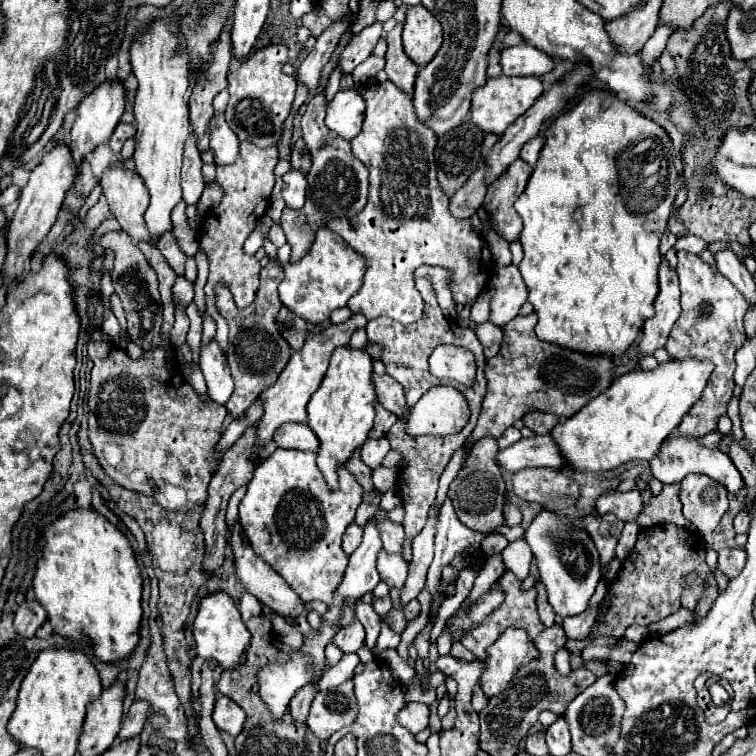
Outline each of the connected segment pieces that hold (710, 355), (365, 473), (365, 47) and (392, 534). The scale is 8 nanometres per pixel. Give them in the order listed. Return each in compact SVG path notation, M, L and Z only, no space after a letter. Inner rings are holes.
M680 250L676 272L682 290L682 314L676 320L664 348L668 350L672 360L684 360L684 358L710 360L714 364L714 372L708 378L702 398L688 410L688 414L682 418L680 426L672 432L672 436L700 438L700 434L706 434L708 430L716 428L718 418L726 412L726 406L732 398L734 370L736 370L734 354L746 342L744 314L748 312L750 304L726 276L714 272L712 266L702 262L696 254Z
M360 448L352 454L352 460L350 462L346 462L346 468L356 476L356 480L360 480L362 482L362 486L364 486L364 490L366 492L370 492L374 486L372 486L372 480L370 480L370 474L372 474L372 470L360 460Z
M376 22L368 28L364 28L362 32L358 32L356 36L352 36L352 40L344 48L344 52L340 56L340 62L338 62L344 74L350 74L360 62L364 62L372 54L376 42L382 36L382 26L384 26L382 22Z
M384 520L384 522L380 522L380 532L382 532L384 550L386 550L388 554L392 554L392 552L394 552L394 554L402 554L402 542L404 542L404 538L406 538L402 524Z

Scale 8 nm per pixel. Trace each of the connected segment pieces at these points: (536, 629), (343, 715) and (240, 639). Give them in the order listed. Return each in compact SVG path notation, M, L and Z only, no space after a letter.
M504 570L504 574L496 580L496 586L504 592L504 602L494 610L494 612L490 612L486 618L484 618L484 622L480 622L476 628L472 628L470 632L466 632L464 636L462 636L462 644L470 650L470 652L474 652L476 654L476 658L480 660L484 660L484 658L488 658L488 646L506 630L506 628L522 628L522 630L526 630L528 632L528 636L530 638L534 638L534 636L538 636L542 630L544 630L544 624L540 622L540 618L538 618L538 612L536 612L536 590L534 588L530 588L530 590L522 590L522 582L510 572L510 570Z
M346 680L336 688L316 694L306 724L320 742L326 742L340 728L354 724L356 716L358 704L354 696L354 682Z
M216 592L206 596L200 602L198 616L194 620L194 640L196 640L196 654L204 660L214 660L220 664L222 670L236 670L246 662L246 648L250 646L250 632L242 622L240 610L236 608L234 600L224 594Z

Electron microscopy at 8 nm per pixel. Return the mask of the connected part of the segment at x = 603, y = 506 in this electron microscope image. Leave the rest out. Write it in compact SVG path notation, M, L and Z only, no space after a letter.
M606 490L596 500L596 512L600 512L600 514L612 512L622 522L636 520L636 516L640 514L640 510L642 510L642 498L640 498L640 492L638 490L630 490L630 492Z

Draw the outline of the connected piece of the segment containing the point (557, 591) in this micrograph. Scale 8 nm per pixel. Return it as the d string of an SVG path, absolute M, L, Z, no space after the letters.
M542 510L526 530L526 542L536 558L540 582L546 586L548 602L558 616L574 616L586 610L596 584L602 578L600 554L590 534L570 522L566 516L550 510Z

